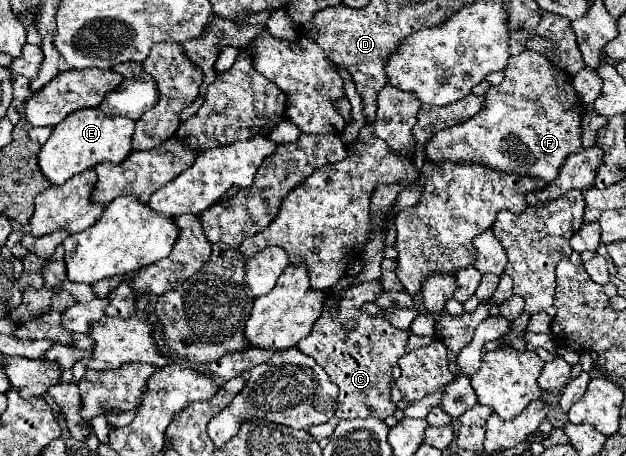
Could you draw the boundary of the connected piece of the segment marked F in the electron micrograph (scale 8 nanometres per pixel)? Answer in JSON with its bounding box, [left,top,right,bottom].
[425,50,585,184]

